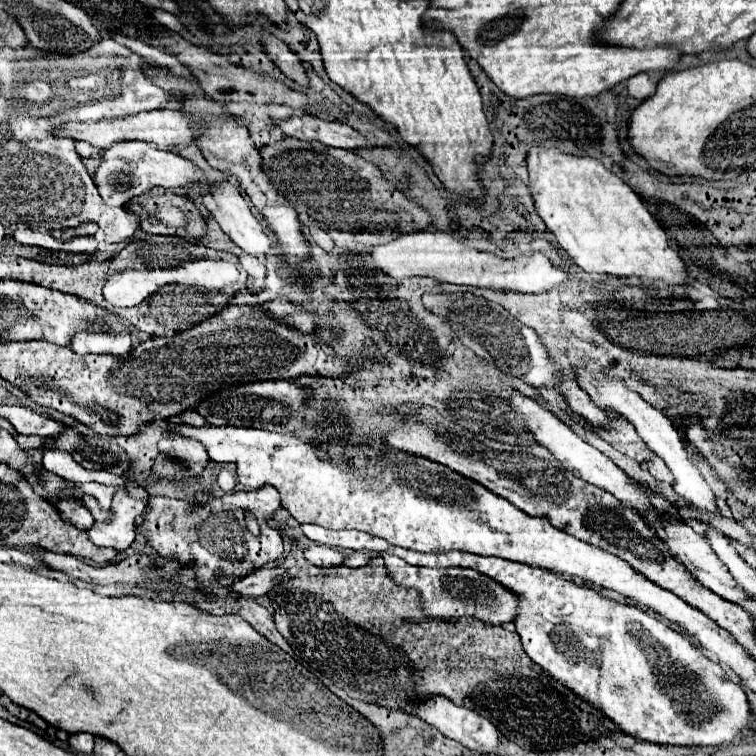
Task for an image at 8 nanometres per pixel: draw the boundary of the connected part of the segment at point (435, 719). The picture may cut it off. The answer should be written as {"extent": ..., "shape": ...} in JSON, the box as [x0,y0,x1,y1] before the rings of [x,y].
{"extent":[413,695,501,753],"shape":[[[441,695],[427,697],[425,701],[413,705],[413,713],[415,713],[417,717],[421,717],[425,723],[429,723],[429,725],[433,725],[435,729],[439,729],[445,737],[459,741],[461,745],[465,745],[465,747],[471,749],[471,751],[495,753],[495,751],[499,749],[499,745],[501,745],[501,741],[499,741],[499,731],[497,731],[497,727],[495,727],[489,719],[485,719],[483,715],[479,715],[475,709],[455,705],[455,703],[449,701],[447,697],[441,697]]]}

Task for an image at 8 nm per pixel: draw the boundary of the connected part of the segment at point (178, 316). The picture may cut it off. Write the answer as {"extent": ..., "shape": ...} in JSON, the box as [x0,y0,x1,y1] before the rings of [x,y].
{"extent":[131,283,227,337],"shape":[[[173,283],[173,285],[161,287],[157,293],[147,297],[147,301],[133,307],[131,309],[131,323],[135,323],[137,329],[149,333],[151,337],[173,337],[175,333],[181,333],[181,331],[185,331],[193,325],[199,325],[201,321],[217,315],[225,307],[227,307],[227,303],[211,305],[209,293],[197,291],[193,287],[187,287],[187,285]]]}

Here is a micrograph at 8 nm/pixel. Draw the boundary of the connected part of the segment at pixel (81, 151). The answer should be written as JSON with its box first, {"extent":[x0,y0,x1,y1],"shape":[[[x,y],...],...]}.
{"extent":[75,141,100,158],"shape":[[[83,141],[76,143],[75,150],[77,154],[82,158],[100,156],[100,148]]]}

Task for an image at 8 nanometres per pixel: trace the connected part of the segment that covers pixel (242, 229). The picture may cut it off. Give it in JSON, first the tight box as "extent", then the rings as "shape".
{"extent":[203,183,275,257],"shape":[[[221,183],[215,185],[209,193],[203,195],[203,205],[211,211],[211,215],[215,217],[215,221],[219,223],[219,227],[231,237],[231,241],[241,247],[245,253],[253,255],[253,257],[267,257],[267,251],[271,251],[271,247],[275,245],[275,237],[255,219],[255,215],[249,209],[249,203],[243,199],[243,195],[231,187],[229,183]]]}

